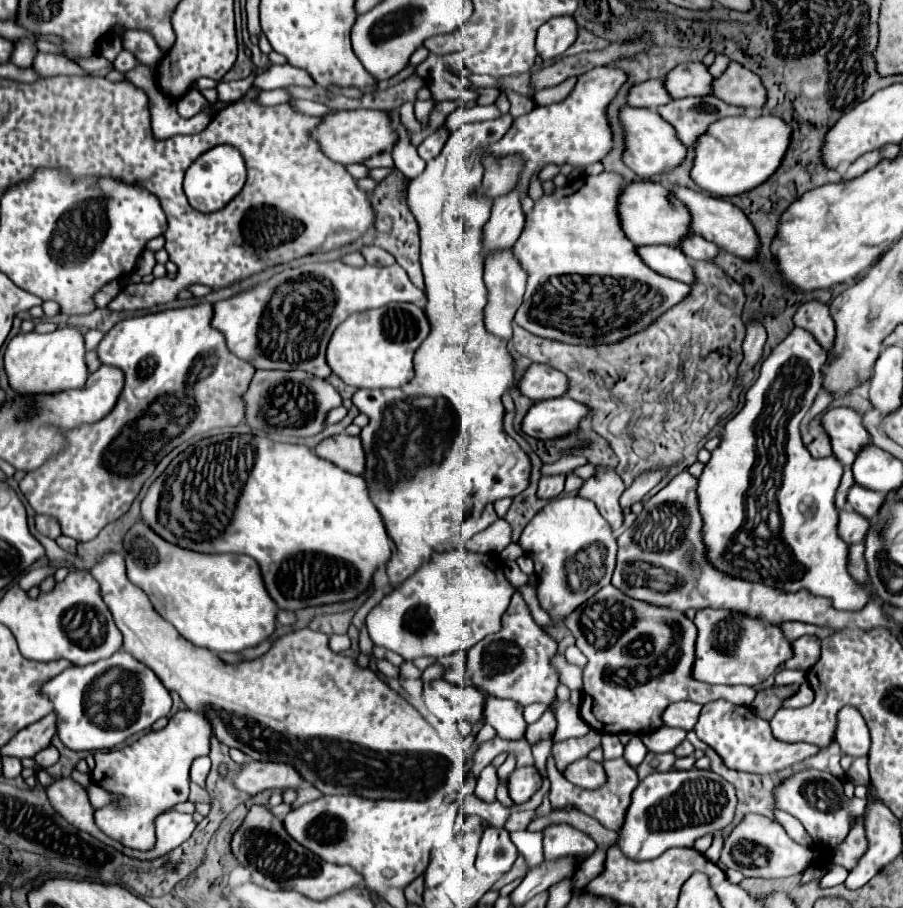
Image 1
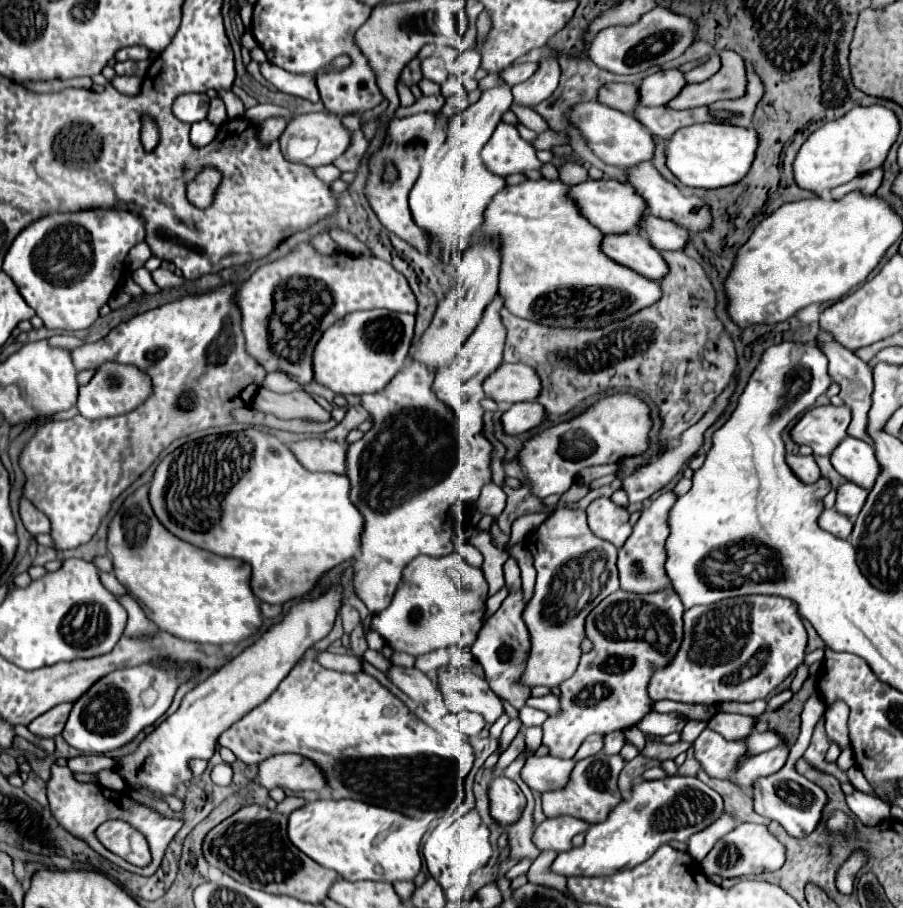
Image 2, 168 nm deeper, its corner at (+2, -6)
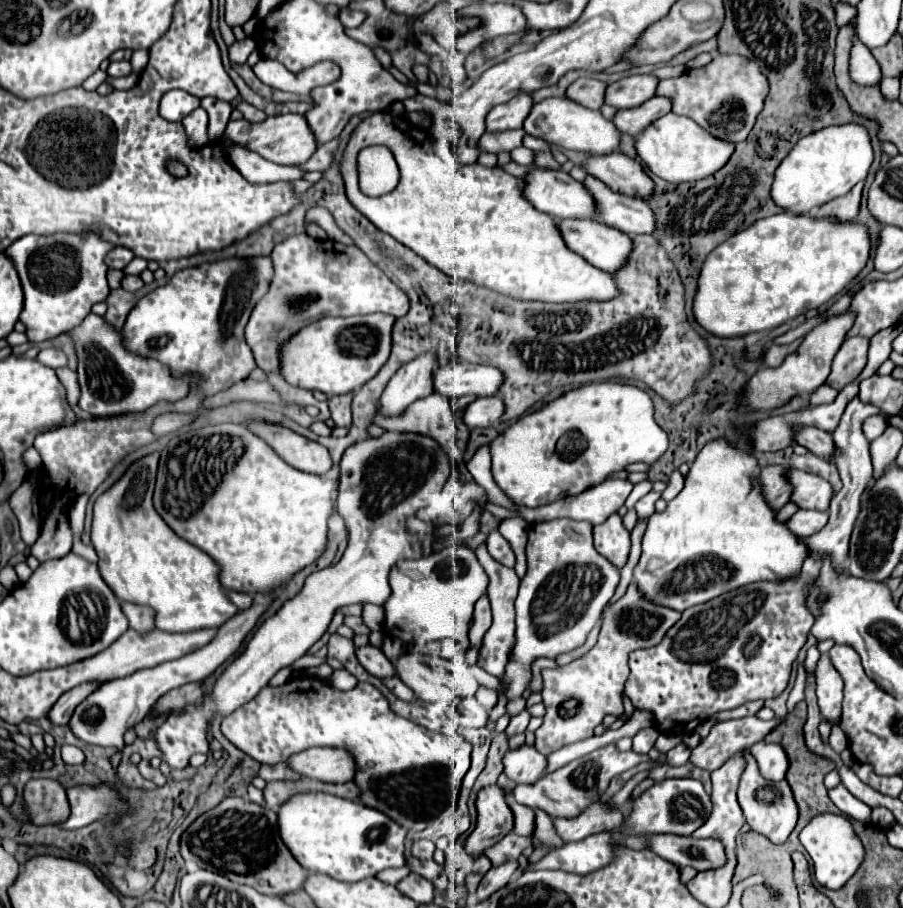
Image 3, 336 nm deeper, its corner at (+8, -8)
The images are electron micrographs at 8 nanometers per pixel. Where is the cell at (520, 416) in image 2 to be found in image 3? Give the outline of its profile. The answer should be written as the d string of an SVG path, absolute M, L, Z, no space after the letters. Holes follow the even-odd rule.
M496 396L496 398L478 398L476 402L472 402L466 408L464 422L470 428L490 428L490 426L498 426L504 412L506 412L506 406L504 406L500 396Z

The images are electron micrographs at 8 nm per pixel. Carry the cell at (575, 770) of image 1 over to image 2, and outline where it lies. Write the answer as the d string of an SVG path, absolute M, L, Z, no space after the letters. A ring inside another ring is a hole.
M532 754L526 758L526 762L520 770L520 776L530 786L530 790L548 792L548 790L562 788L568 782L572 764L574 764L574 760L556 758L550 754L548 756Z

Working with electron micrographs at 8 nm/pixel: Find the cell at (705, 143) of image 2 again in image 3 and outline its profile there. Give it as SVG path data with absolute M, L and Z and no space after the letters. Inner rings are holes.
M670 112L658 118L658 122L654 122L652 126L648 126L642 136L638 136L636 150L638 156L648 164L652 174L660 176L666 182L682 184L682 182L696 182L718 172L734 154L734 144L712 136L694 120Z

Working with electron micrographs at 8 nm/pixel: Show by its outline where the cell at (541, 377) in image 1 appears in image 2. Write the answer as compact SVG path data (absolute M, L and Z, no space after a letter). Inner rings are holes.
M500 364L488 380L482 384L486 398L494 402L524 402L536 400L540 394L540 378L538 374L526 364Z

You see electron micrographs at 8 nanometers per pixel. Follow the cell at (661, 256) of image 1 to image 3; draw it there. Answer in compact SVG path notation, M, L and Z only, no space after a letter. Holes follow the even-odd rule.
M560 220L558 226L562 230L562 236L568 248L578 252L586 262L590 262L596 268L602 268L606 272L618 272L628 264L632 256L632 250L634 250L632 238L598 220Z

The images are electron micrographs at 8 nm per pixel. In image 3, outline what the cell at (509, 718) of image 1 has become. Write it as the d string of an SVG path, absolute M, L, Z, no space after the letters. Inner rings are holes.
M404 654L394 662L398 670L398 678L414 690L414 694L422 702L450 702L456 698L468 698L474 696L478 690L476 678L464 668L462 664L454 660L442 660L438 656L426 656L426 654Z

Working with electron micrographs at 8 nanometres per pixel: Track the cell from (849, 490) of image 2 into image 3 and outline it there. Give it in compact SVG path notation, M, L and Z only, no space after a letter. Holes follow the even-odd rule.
M790 468L788 470L790 482L794 486L794 502L800 508L810 508L810 510L828 510L830 500L834 496L834 488L830 482L816 474L806 474L800 470Z

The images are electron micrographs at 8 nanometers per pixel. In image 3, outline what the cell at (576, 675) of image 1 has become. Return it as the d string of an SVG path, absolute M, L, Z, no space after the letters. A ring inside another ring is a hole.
M558 518L534 524L528 530L526 558L528 558L528 572L520 582L520 592L516 598L516 646L510 654L510 662L506 666L506 674L502 680L502 692L508 702L520 698L528 688L532 680L532 664L536 658L556 660L560 654L572 652L586 642L588 632L596 626L600 612L614 596L616 586L620 582L620 570L614 564L610 564L602 554L596 552L592 544L590 522Z

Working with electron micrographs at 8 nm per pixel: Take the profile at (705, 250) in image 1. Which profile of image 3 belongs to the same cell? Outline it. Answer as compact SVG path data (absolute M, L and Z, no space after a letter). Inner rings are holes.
M586 176L584 186L594 194L598 202L598 220L622 230L628 236L654 234L656 214L642 198L626 198L624 194L612 192L604 182L594 176Z

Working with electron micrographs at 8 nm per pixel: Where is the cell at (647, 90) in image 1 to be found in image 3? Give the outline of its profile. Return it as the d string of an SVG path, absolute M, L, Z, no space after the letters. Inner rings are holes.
M578 78L568 90L566 96L580 106L586 106L590 110L600 110L604 104L604 94L606 94L606 82L600 82L596 78Z

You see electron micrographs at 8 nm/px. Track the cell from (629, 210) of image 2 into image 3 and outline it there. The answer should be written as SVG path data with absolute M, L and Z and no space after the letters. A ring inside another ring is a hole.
M534 168L526 178L524 178L526 186L524 186L524 196L532 202L532 206L536 206L538 210L550 214L554 220L564 220L564 218L596 218L598 216L598 208L596 202L592 198L592 194L586 190L586 186L578 180L574 180L570 174L562 172L562 170L542 170L542 168Z

